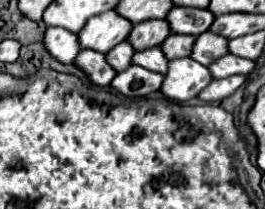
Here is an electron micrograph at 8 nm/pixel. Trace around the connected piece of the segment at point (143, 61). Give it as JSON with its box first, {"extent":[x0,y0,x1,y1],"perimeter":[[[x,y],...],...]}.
{"extent":[132,47,168,75],"perimeter":[[[160,47],[134,53],[132,63],[134,63],[134,65],[140,65],[140,67],[144,67],[144,69],[148,69],[148,71],[162,73],[162,75],[164,75],[166,69],[168,69],[168,61],[166,61],[166,57],[162,57],[162,49],[160,49]]]}

